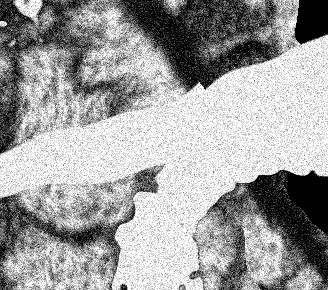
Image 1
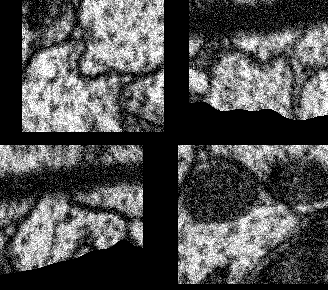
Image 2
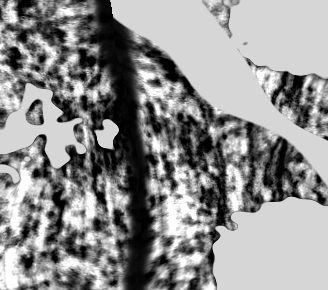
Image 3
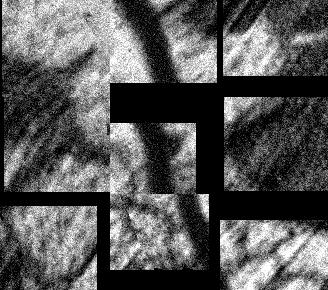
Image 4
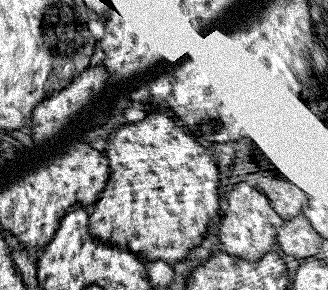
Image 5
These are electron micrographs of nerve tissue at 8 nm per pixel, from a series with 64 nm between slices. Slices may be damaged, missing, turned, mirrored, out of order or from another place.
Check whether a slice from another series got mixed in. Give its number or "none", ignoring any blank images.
3

